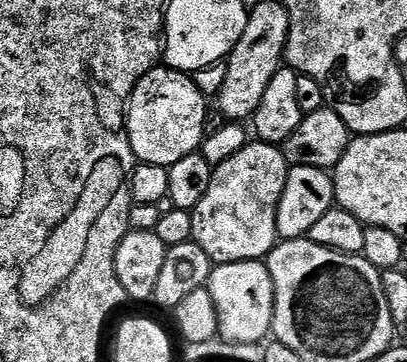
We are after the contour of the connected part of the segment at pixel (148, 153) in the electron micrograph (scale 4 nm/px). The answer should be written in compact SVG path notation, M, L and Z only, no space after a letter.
M158 64L147 71L133 85L129 100L125 104L125 135L129 137L134 159L138 163L159 164L168 168L188 154L198 153L207 133L205 100L206 95L195 85L190 75L171 70L164 64Z

